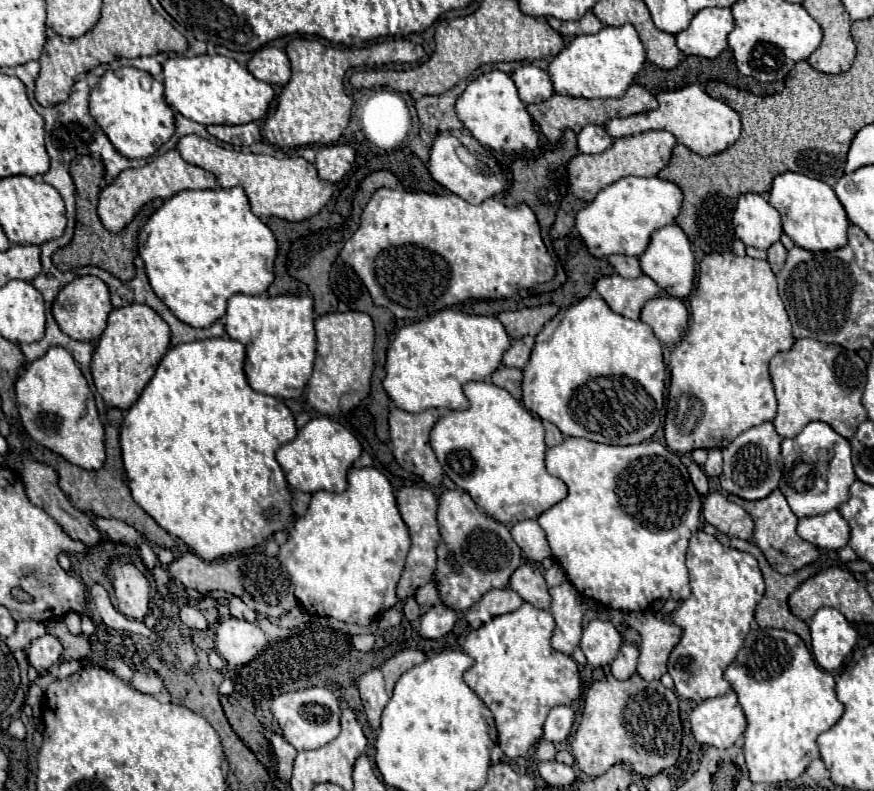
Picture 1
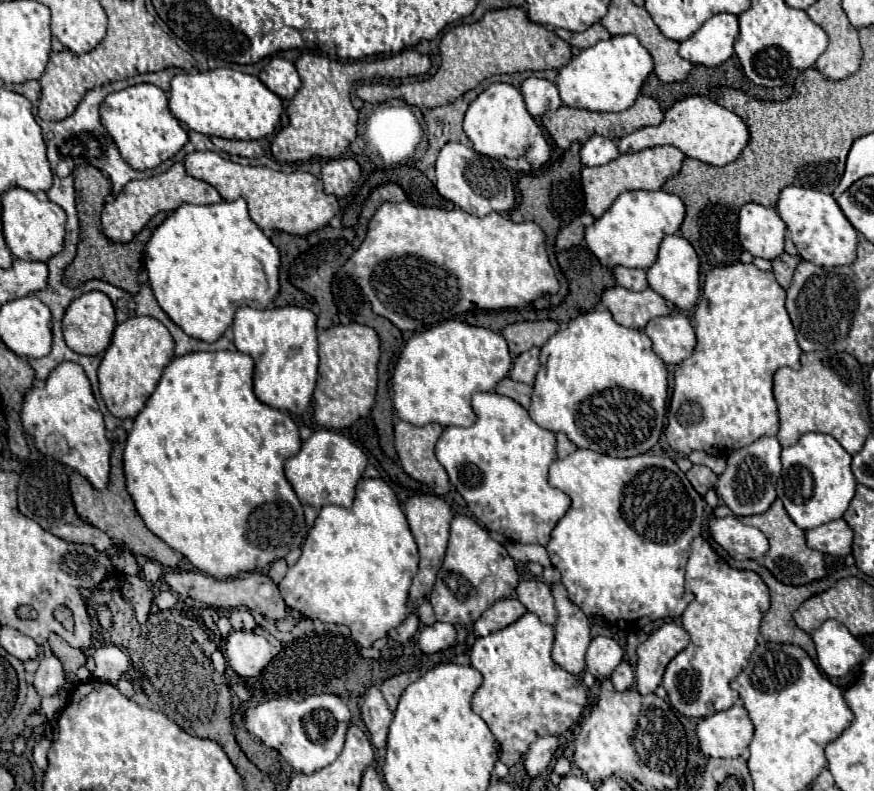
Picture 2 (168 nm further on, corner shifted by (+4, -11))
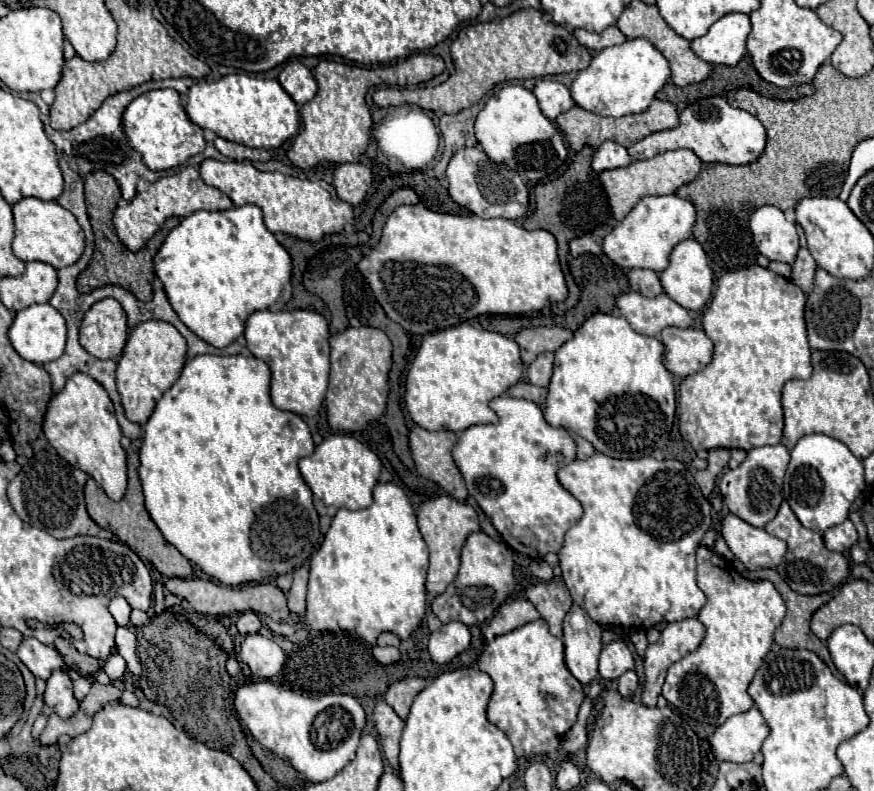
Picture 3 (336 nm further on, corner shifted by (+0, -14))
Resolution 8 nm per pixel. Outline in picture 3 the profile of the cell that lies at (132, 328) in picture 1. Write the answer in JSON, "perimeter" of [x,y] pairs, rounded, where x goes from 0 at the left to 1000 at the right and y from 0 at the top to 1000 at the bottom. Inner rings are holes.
{"perimeter":[[[170,405],[150,417],[145,437],[141,440],[141,448],[134,460],[134,493],[143,523],[150,534],[166,536],[170,531],[186,496],[193,493],[205,478],[212,460],[212,450],[214,450],[214,432],[198,410],[184,405]]]}

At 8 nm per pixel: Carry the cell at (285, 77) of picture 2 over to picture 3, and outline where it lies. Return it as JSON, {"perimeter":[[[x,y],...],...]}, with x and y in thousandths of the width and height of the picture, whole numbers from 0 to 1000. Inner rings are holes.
{"perimeter":[[[331,78],[319,94],[319,106],[342,134],[351,131],[365,114],[358,91],[344,78]]]}

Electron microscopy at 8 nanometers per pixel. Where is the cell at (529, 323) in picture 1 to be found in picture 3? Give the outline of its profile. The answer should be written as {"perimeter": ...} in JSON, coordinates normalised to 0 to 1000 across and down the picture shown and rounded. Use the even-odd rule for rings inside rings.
{"perimeter":[[[617,412],[617,415],[601,415],[592,420],[589,432],[596,440],[598,460],[608,460],[612,450],[621,445],[635,445],[640,437],[644,437],[649,430],[653,430],[656,420],[646,417],[642,412]]]}

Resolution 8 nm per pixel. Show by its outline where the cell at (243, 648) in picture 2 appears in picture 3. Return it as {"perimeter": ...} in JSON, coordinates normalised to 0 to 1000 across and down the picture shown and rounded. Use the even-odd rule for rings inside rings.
{"perimeter":[[[287,802],[276,812],[276,834],[287,845],[292,857],[312,857],[315,852],[319,852],[324,847],[326,839],[326,827],[319,819],[319,814],[310,807],[303,807],[299,802]]]}

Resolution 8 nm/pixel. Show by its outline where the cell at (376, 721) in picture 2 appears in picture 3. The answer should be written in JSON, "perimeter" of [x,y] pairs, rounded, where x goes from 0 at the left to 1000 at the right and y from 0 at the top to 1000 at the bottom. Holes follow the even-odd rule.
{"perimeter":[[[434,887],[429,893],[427,900],[427,910],[429,910],[429,920],[434,925],[434,936],[436,936],[436,946],[441,958],[445,961],[445,966],[457,973],[457,936],[461,928],[461,918],[463,913],[452,903],[452,898],[443,890],[443,887]]]}

